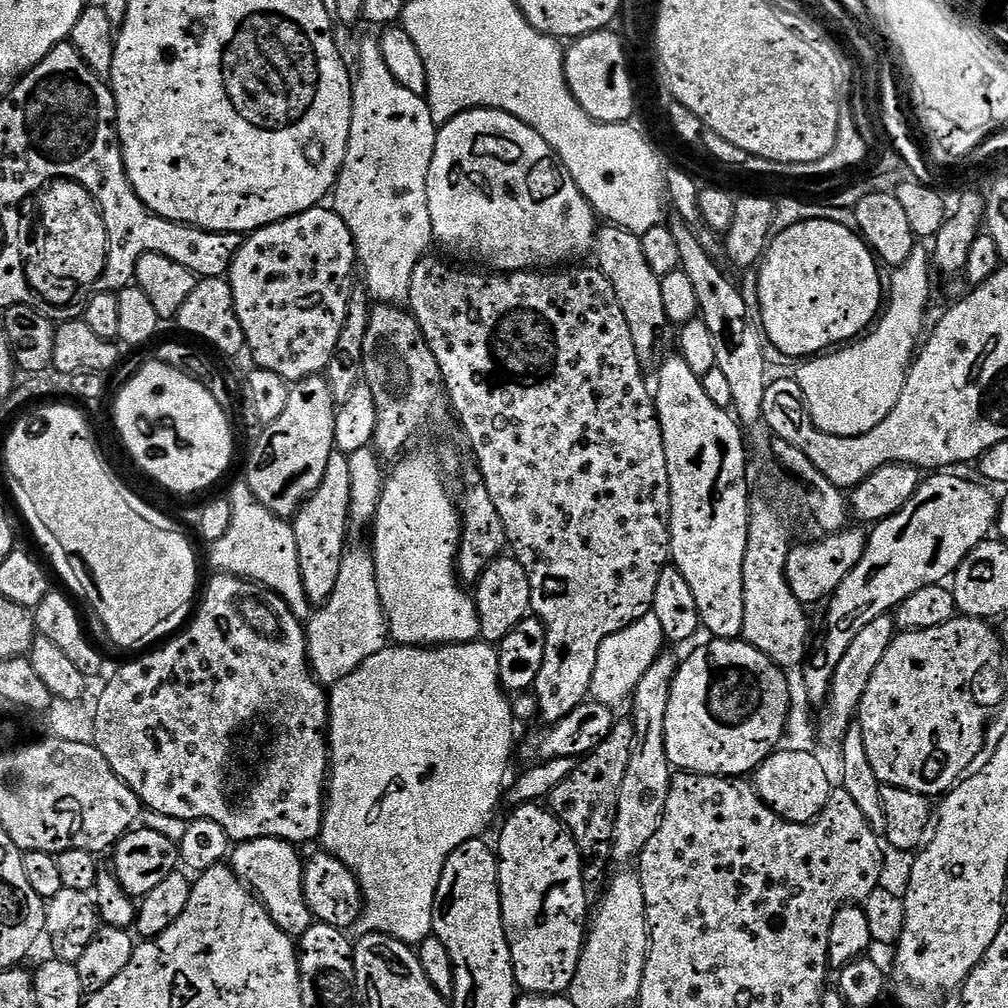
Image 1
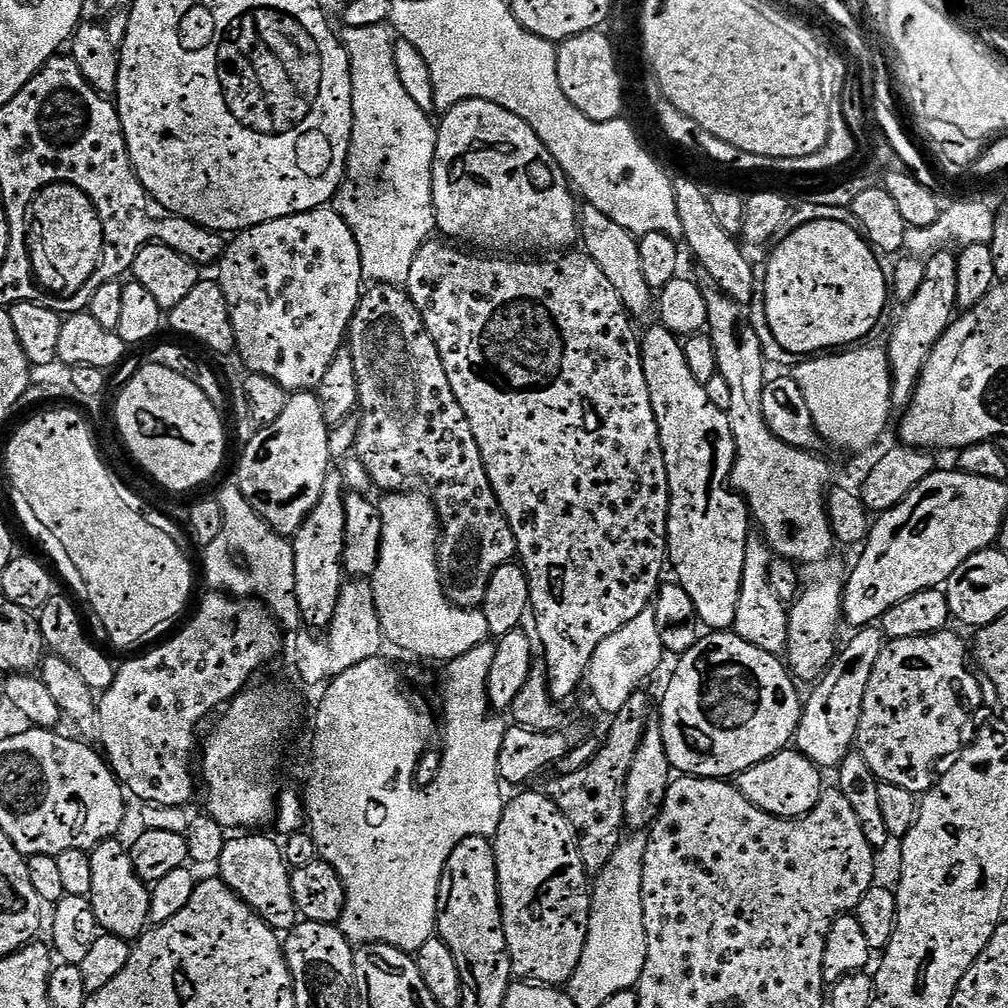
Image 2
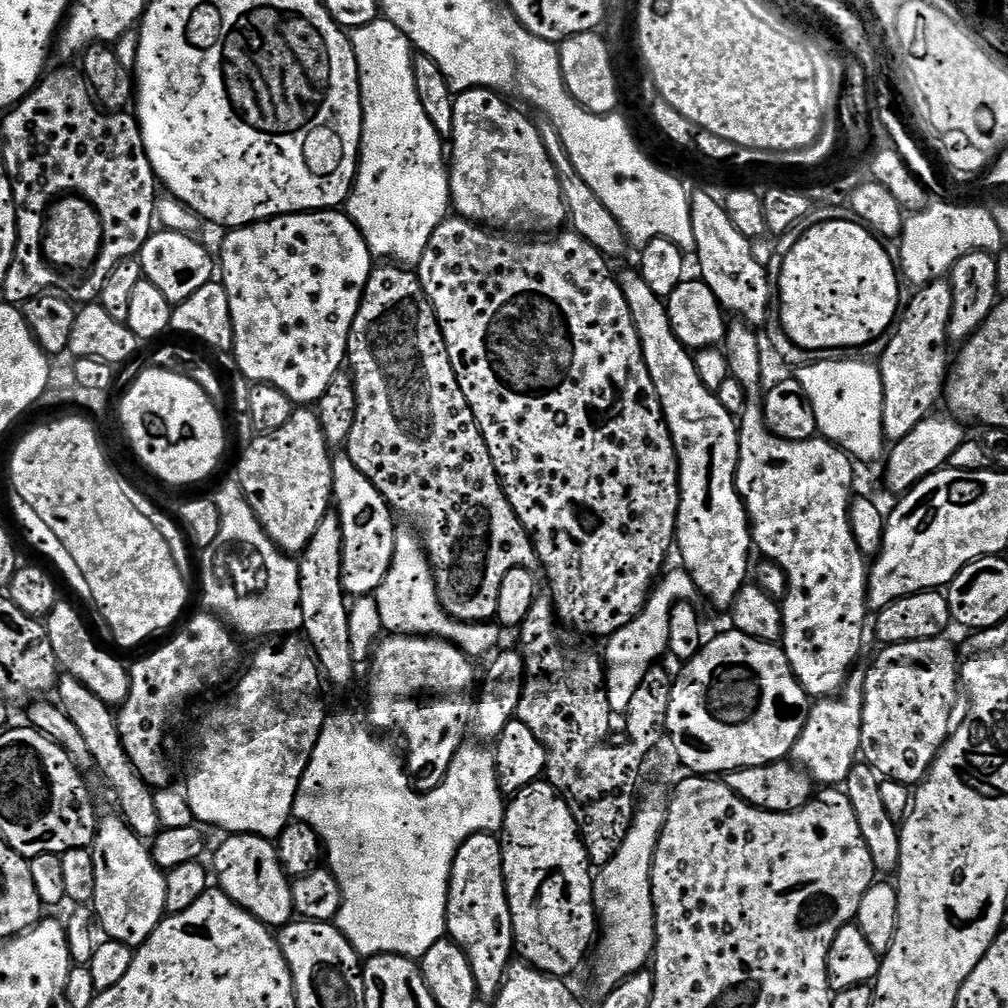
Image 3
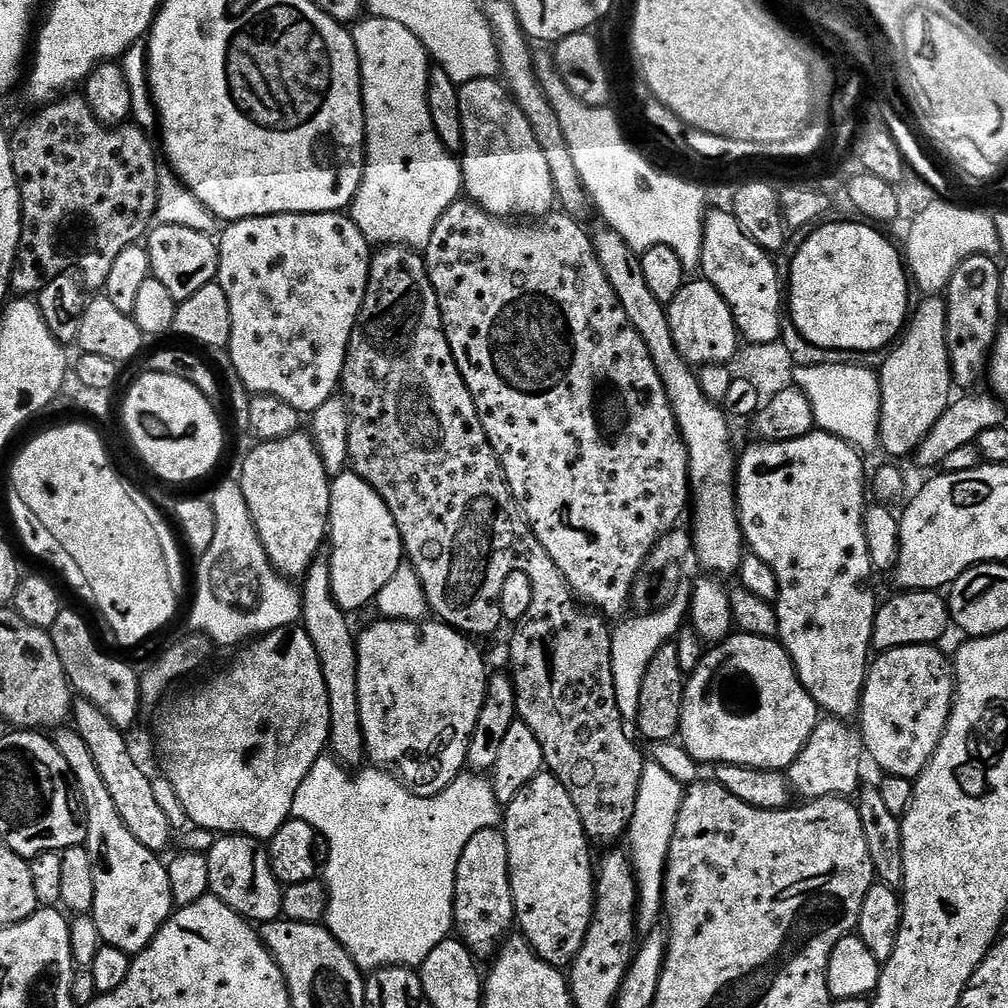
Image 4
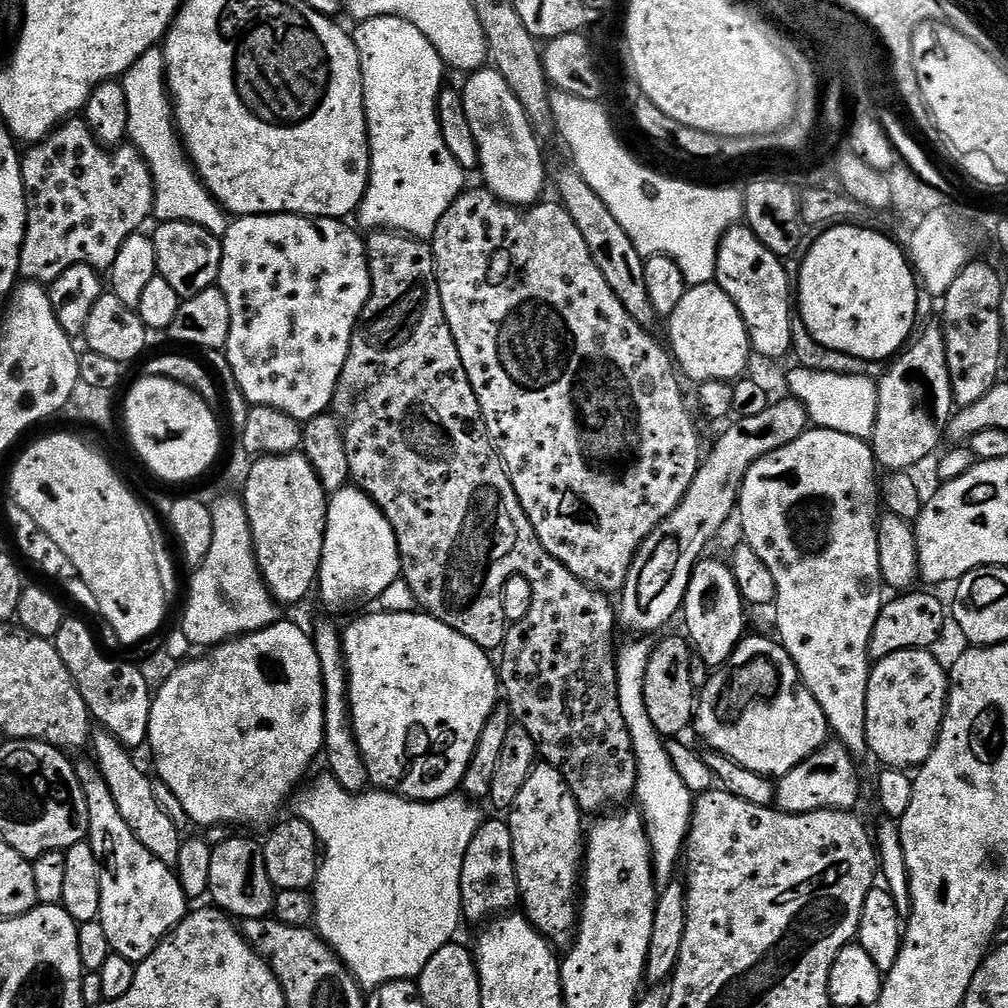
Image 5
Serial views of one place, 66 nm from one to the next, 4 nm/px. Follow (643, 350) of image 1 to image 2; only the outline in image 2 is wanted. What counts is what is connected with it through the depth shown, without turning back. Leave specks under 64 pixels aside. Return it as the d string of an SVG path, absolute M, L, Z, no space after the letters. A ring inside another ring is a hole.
M585 203L580 212L580 227L582 229L582 248L589 256L593 256L602 266L602 274L610 278L610 282L618 290L624 305L628 307L633 317L653 315L654 289L648 284L646 274L642 270L642 254L640 242L632 235L626 226L618 226L614 218L602 214L593 204Z

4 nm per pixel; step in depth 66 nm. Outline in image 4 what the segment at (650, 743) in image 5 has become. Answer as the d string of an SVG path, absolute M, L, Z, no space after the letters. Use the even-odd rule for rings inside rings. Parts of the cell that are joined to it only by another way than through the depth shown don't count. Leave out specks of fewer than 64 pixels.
M681 582L672 601L656 612L637 615L637 620L625 619L619 629L612 633L612 665L614 666L614 690L616 705L625 721L632 722L640 713L639 699L642 695L643 679L651 660L662 645L669 643L680 632L692 603L692 584ZM653 762L645 763L636 799L636 809L628 826L626 840L632 843L630 863L636 873L638 924L641 929L655 928L661 923L664 907L664 871L668 865L670 842L678 822L678 810L684 801L685 785L678 783Z

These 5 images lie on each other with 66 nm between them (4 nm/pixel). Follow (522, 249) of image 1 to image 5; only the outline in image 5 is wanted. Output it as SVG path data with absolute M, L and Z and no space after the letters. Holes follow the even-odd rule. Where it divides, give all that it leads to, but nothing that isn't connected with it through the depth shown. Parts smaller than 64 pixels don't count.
M491 66L476 69L462 87L466 122L476 143L478 172L484 175L483 187L506 204L531 206L541 199L546 184L544 156L540 153L541 137L532 129L522 110L522 102L514 98L514 90L506 86L506 78Z

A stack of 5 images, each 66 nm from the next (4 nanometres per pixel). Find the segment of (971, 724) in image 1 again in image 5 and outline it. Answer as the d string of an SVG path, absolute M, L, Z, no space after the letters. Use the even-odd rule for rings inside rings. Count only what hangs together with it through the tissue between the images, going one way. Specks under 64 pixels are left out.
M915 648L914 650L902 650L898 654L890 654L890 658L882 658L871 665L868 674L868 693L866 694L866 742L868 751L874 757L881 760L884 768L898 768L901 770L916 770L925 764L934 750L936 740L940 737L940 725L944 722L944 709L948 706L948 690L950 687L950 676L945 668L940 666L932 656L931 651Z

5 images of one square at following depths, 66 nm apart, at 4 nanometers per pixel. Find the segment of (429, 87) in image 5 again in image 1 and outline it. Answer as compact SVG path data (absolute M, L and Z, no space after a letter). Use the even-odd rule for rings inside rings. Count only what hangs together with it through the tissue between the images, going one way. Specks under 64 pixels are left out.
M379 39L360 44L360 76L354 80L352 126L344 168L330 196L331 207L346 222L362 261L362 272L368 275L367 289L379 303L403 305L414 274L414 266L424 259L434 244L432 218L428 201L428 175L436 149L438 125L428 108L427 99L419 92L406 90L390 72L380 49Z

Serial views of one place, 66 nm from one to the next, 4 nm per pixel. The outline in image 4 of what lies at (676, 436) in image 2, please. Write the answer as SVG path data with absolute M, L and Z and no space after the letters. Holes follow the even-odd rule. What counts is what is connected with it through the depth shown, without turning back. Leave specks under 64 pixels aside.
M600 226L597 232L591 233L591 237L594 254L598 254L598 262L602 262L602 270L606 270L606 278L610 278L610 286L614 286L618 302L622 302L622 310L626 310L626 318L630 318L638 334L642 334L642 342L646 342L646 350L650 350L650 356L654 358L688 451L688 478L694 508L696 504L690 527L694 556L700 559L701 566L708 571L705 573L728 578L731 572L732 575L739 573L740 564L746 555L746 541L740 529L740 514L736 507L734 477L738 471L738 460L734 452L732 456L729 417L721 405L702 394L699 375L693 365L682 358L678 346L674 346L668 309L658 302L658 298L654 298L654 294L650 294L650 286L646 286L641 253L635 252L626 238L622 238L622 234L607 226Z

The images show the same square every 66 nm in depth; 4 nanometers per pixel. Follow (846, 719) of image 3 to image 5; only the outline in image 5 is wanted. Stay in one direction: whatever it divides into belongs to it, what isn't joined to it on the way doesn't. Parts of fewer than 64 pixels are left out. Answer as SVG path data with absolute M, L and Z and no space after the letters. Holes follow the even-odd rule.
M839 742L823 744L810 758L775 781L775 807L790 814L810 814L818 810L846 812L855 809L860 800L860 784L856 781L857 761Z

